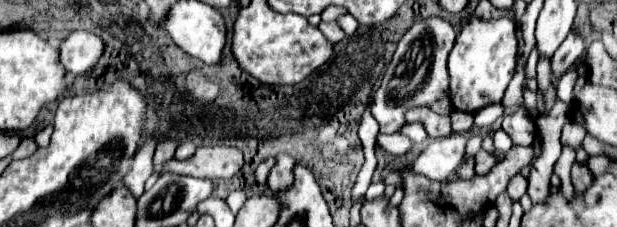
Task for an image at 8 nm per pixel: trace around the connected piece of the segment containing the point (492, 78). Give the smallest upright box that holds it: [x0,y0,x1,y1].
[449,18,517,112]

